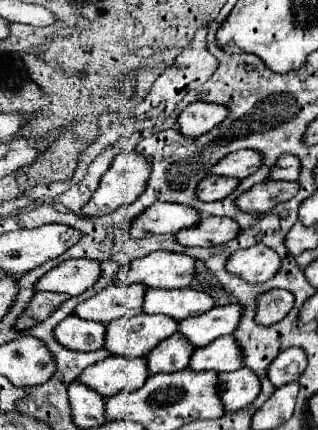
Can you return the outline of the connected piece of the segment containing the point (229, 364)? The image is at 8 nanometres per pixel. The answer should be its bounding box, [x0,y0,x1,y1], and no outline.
[187,335,243,373]

